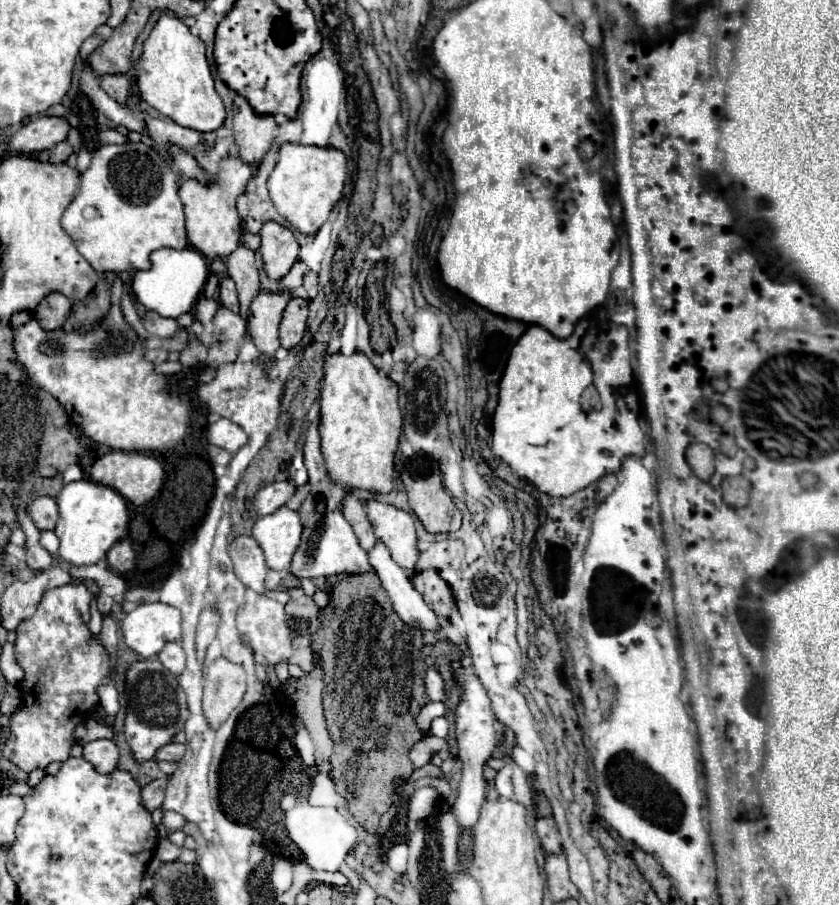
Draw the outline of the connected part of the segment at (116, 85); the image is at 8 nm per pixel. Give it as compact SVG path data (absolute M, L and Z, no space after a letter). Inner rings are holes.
M116 74L116 76L102 76L100 78L100 86L102 90L114 98L118 104L126 104L126 98L128 98L128 90L130 90L130 82L124 74Z

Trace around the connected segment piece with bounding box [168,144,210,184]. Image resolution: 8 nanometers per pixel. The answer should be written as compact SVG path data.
M174 144L168 146L168 154L174 162L174 168L180 172L182 178L192 178L192 180L198 180L202 184L210 184L210 176L198 166L194 156L186 154L180 146L174 146Z

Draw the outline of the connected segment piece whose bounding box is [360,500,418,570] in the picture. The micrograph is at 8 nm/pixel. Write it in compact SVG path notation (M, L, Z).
M378 500L360 502L364 504L366 518L374 526L376 536L388 546L394 562L402 568L414 570L418 562L418 548L412 514L398 510L390 504L382 504Z

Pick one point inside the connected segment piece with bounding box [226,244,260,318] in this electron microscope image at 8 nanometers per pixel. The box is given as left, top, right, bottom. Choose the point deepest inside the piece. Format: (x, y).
(241, 266)

